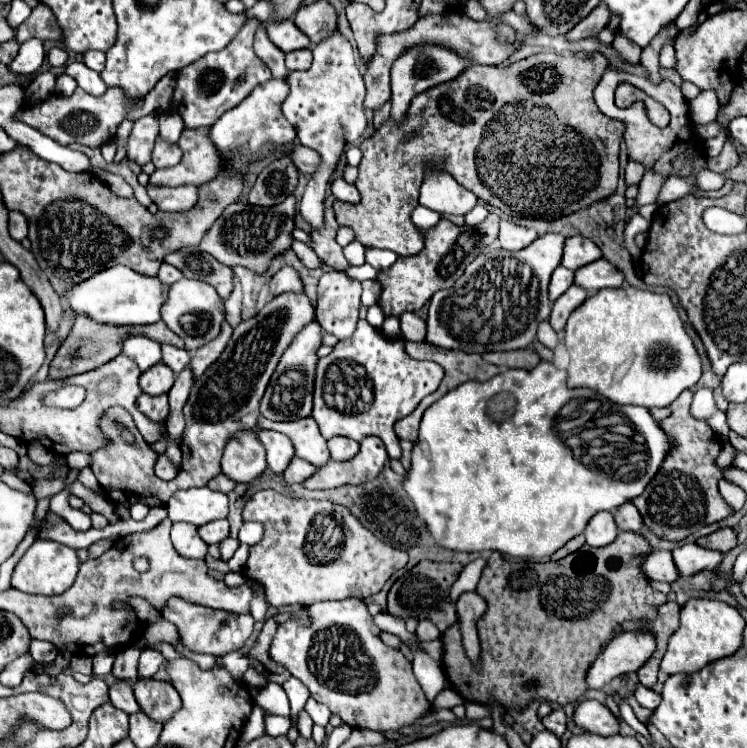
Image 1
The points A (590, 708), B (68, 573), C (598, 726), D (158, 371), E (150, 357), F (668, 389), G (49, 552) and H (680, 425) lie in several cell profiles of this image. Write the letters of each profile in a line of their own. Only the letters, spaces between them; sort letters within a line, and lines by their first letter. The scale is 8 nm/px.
A C
B G
D
E
F
H

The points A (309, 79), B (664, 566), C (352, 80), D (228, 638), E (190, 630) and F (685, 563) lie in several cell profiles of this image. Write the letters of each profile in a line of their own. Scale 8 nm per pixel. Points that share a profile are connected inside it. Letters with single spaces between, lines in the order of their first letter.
A C
B
D E
F

